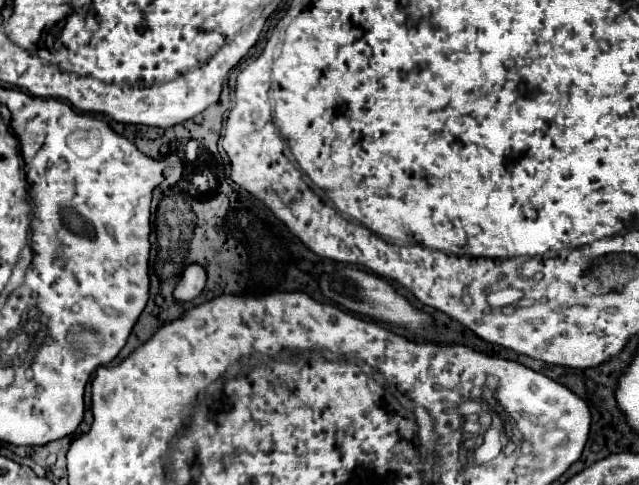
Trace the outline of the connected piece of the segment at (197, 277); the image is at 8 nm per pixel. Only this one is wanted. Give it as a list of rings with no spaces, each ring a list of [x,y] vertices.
[[[189,265],[179,277],[179,283],[173,291],[173,301],[181,307],[189,307],[193,299],[197,299],[205,287],[207,275],[201,265]]]

